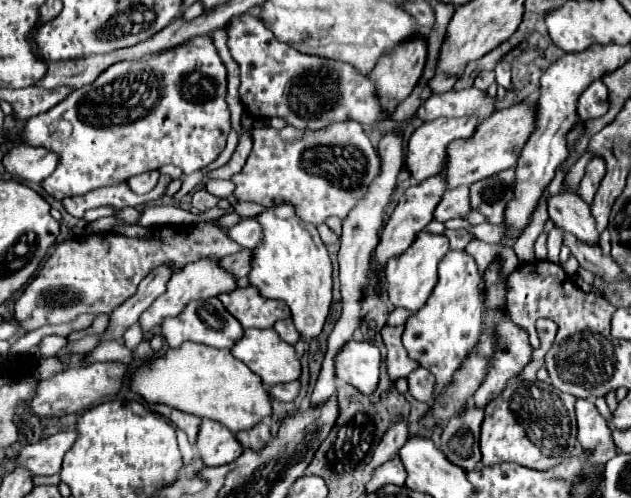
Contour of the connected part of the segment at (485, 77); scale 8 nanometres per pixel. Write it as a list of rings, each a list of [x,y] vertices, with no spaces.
[[[481,71],[475,77],[473,86],[485,91],[492,83],[494,83],[494,81],[494,71]]]

